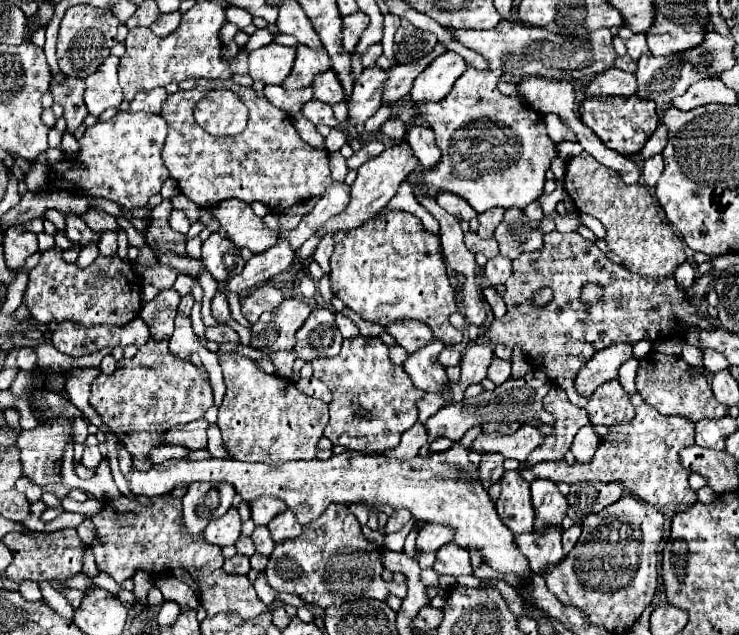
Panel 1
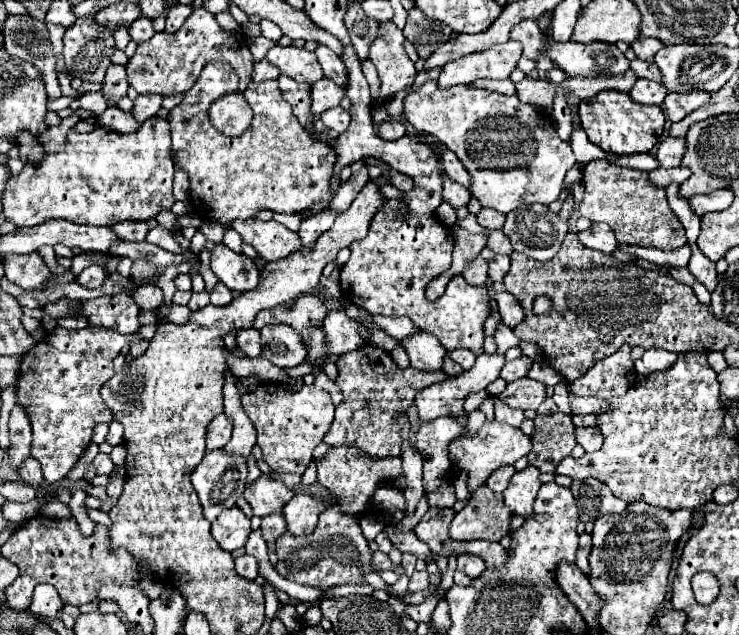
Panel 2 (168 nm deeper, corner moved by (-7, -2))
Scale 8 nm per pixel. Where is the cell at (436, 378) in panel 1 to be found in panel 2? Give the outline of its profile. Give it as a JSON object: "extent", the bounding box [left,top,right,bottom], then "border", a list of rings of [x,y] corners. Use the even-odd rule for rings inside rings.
{"extent":[402,331,446,371],"border":[[[418,331],[414,339],[402,343],[408,357],[410,365],[418,371],[442,371],[442,363],[446,357],[446,349],[440,345],[440,341],[424,331]]]}

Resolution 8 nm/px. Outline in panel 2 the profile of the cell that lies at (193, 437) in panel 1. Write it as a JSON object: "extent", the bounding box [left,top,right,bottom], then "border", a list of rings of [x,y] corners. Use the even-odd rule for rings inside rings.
{"extent":[206,415,232,449],"border":[[[224,415],[214,417],[206,429],[206,449],[222,449],[230,441],[230,435],[232,423]]]}

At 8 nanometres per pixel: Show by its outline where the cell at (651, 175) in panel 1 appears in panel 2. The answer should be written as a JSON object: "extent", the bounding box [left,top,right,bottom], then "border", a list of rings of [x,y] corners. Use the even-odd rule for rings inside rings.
{"extent":[658,137,684,169],"border":[[[666,137],[660,147],[658,147],[658,163],[660,167],[668,169],[668,167],[678,167],[680,165],[680,159],[684,155],[684,139],[670,139]]]}

